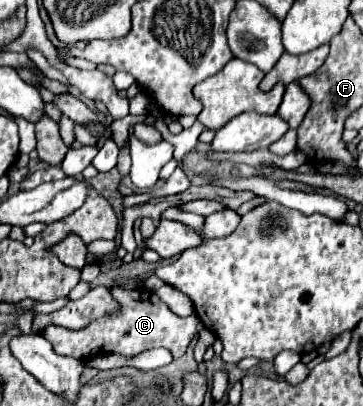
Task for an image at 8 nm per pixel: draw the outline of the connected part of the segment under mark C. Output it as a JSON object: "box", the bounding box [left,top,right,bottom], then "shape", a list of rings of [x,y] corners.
{"box":[43,287,205,361],"shape":[[[113,287],[111,289],[113,297],[121,305],[121,315],[109,315],[99,321],[93,321],[91,325],[83,329],[63,329],[59,325],[47,325],[43,329],[43,337],[51,341],[53,349],[59,355],[75,357],[79,361],[85,361],[89,357],[101,355],[101,353],[119,353],[119,355],[137,355],[145,349],[153,347],[165,347],[173,353],[175,359],[185,355],[191,339],[199,335],[199,331],[205,327],[201,325],[201,319],[197,315],[189,317],[179,317],[175,315],[153,291],[145,289],[145,303],[139,303],[137,291],[129,291],[123,287]]]}

